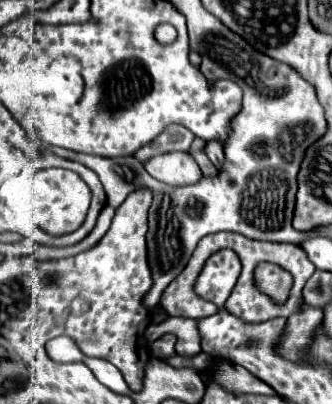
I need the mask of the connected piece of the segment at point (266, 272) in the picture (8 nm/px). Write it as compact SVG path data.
M259 263L255 267L254 282L257 288L277 303L283 303L290 295L292 276L272 263Z

